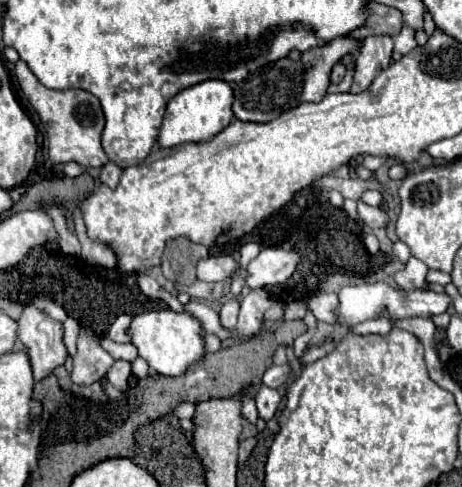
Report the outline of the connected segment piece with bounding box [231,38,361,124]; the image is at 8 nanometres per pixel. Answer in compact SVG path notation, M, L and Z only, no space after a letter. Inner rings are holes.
M333 38L325 46L311 48L301 54L301 60L281 58L275 64L267 64L247 76L247 80L239 84L231 84L235 100L233 100L233 114L241 122L271 122L279 118L281 112L287 112L301 102L319 102L329 88L329 74L333 64L337 64L345 54L355 52L361 48L361 40L353 38Z

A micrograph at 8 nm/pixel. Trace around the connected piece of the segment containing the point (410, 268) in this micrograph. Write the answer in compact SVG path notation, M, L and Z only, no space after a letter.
M411 258L407 262L407 266L401 272L397 272L393 278L395 278L395 282L397 282L399 288L403 288L403 290L409 292L409 290L415 290L415 288L423 288L427 284L425 282L427 272L429 272L429 268L421 260Z

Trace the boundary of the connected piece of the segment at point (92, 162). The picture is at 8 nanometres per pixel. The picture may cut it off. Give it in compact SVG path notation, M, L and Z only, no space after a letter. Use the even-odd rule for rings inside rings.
M19 60L15 64L17 82L23 90L23 94L29 98L31 106L41 116L41 122L49 134L49 158L55 164L65 162L77 162L83 168L99 168L109 162L103 146L101 146L101 132L105 128L105 116L101 110L99 100L85 92L85 90L51 90L45 88L37 76L29 70L29 66Z

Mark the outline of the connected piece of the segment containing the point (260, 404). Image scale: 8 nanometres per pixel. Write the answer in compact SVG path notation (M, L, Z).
M259 386L257 390L257 396L255 396L255 404L257 404L257 410L259 410L259 418L263 420L271 420L279 408L279 402L281 402L281 396L277 390L273 388L267 388L267 386Z

